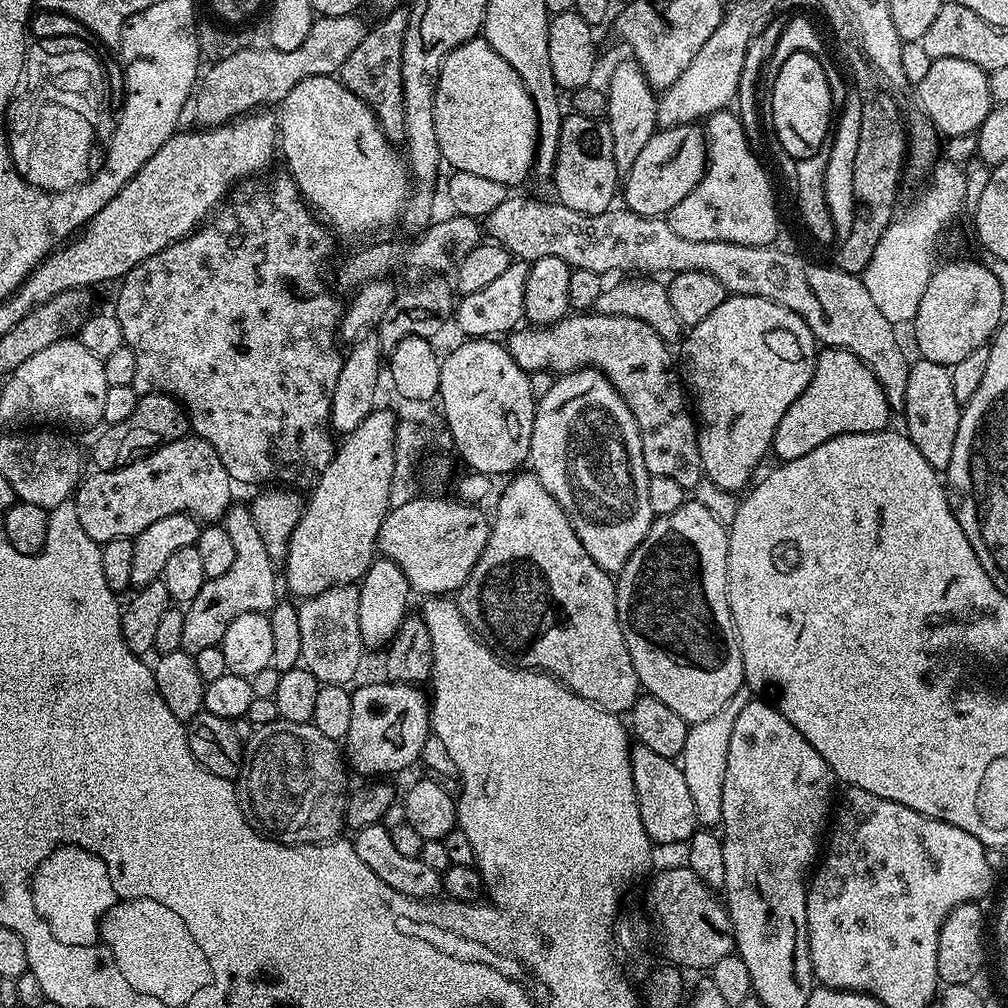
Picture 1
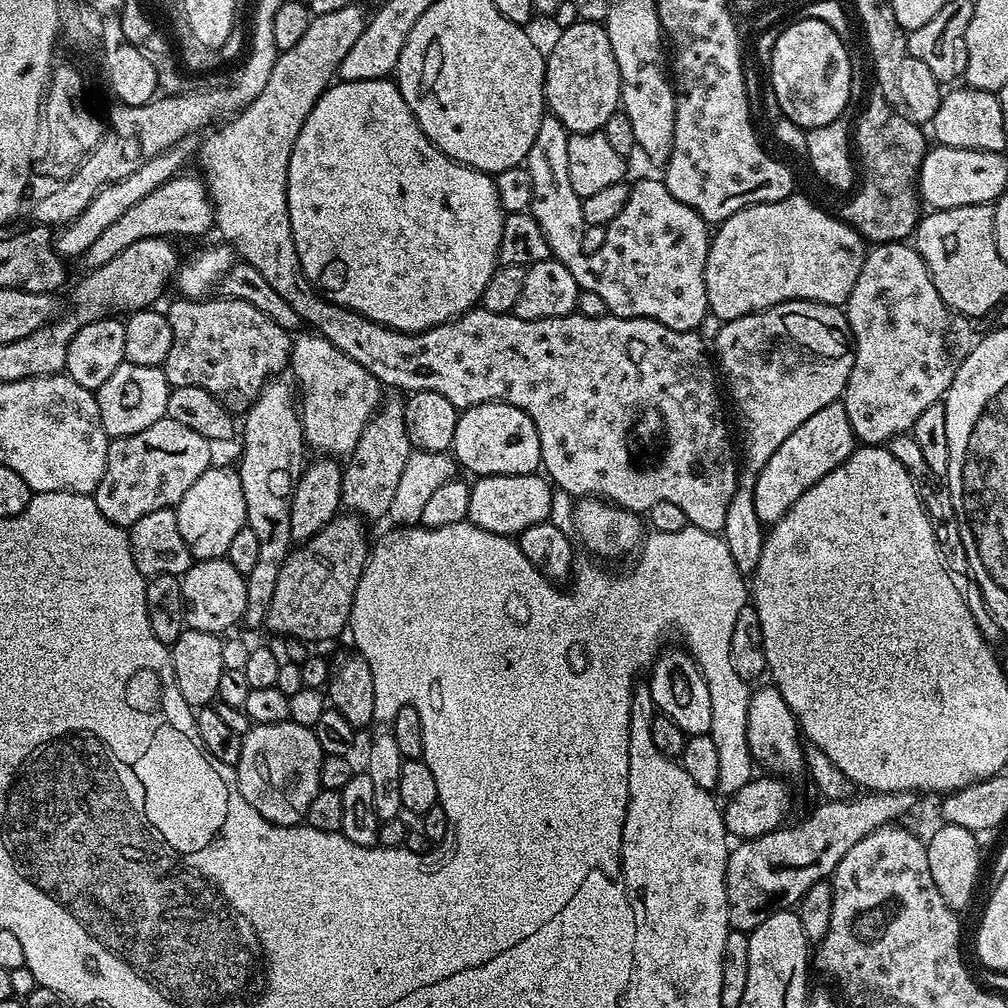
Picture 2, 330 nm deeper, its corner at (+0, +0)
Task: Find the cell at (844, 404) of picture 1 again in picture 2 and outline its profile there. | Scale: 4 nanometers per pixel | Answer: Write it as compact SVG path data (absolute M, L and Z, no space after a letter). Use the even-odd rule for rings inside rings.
M843 403L822 406L818 414L810 414L810 418L806 418L806 422L802 422L802 426L798 426L798 430L794 430L790 438L786 438L786 442L782 442L782 446L778 446L774 454L770 454L770 462L762 466L754 482L754 510L758 513L758 518L766 526L777 524L782 514L786 514L786 510L790 510L790 506L794 506L794 502L798 502L798 498L802 498L802 494L806 494L806 490L810 490L810 486L818 482L818 478L826 478L826 474L830 474L830 470L846 462L848 455L856 451L857 447L858 441Z

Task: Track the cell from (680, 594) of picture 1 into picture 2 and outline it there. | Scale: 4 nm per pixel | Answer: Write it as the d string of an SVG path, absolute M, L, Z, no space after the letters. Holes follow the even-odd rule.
M668 646L660 655L653 659L648 685L657 709L663 715L670 717L683 732L689 736L702 736L711 730L710 690L706 686L706 678L700 673L696 659L683 647Z

